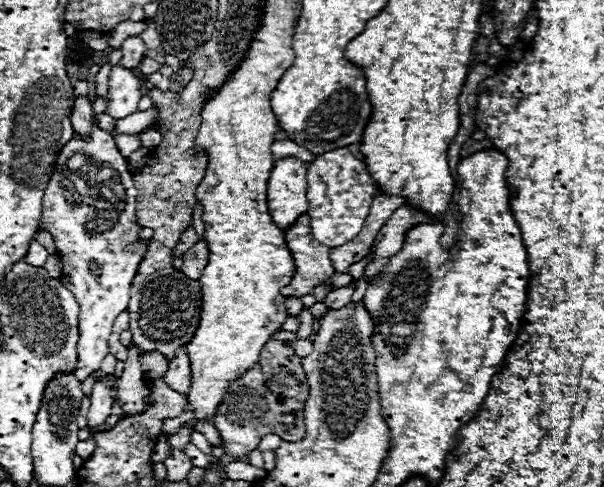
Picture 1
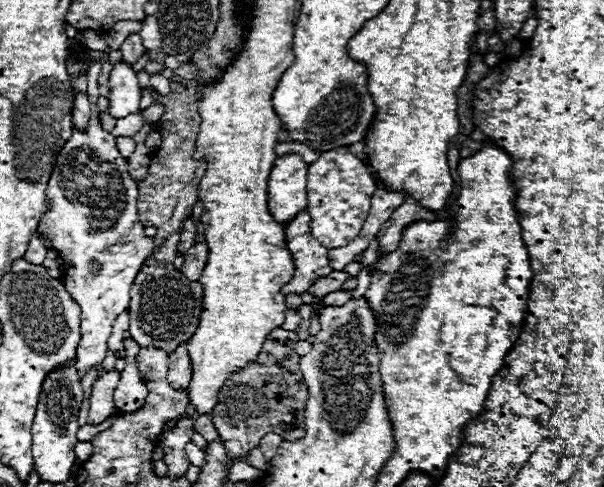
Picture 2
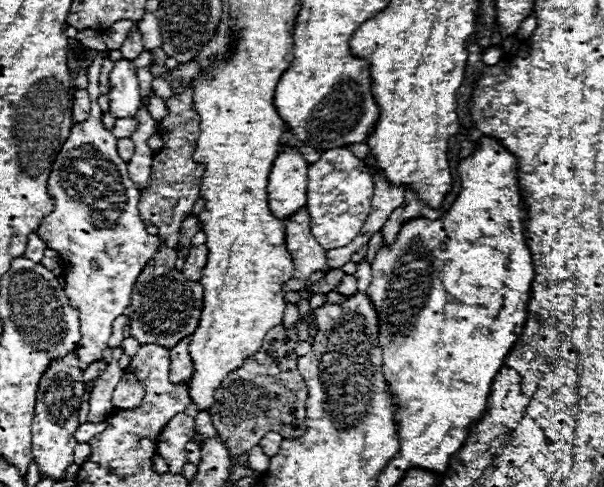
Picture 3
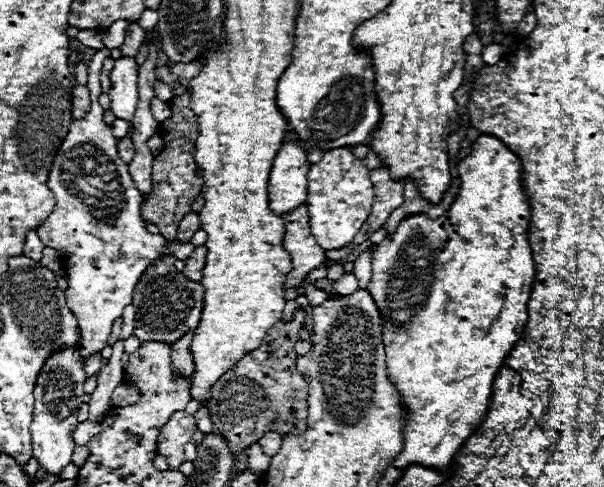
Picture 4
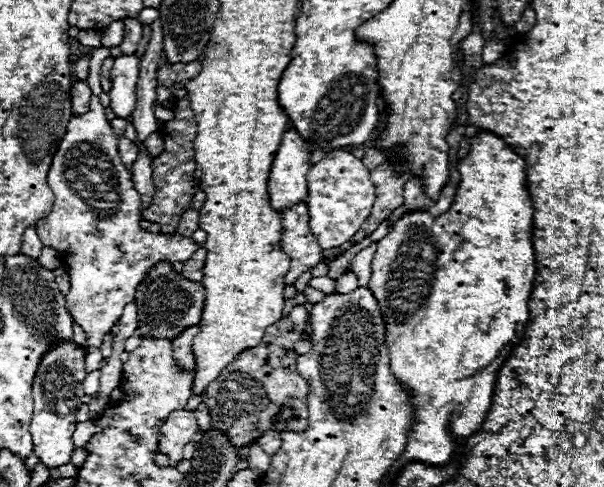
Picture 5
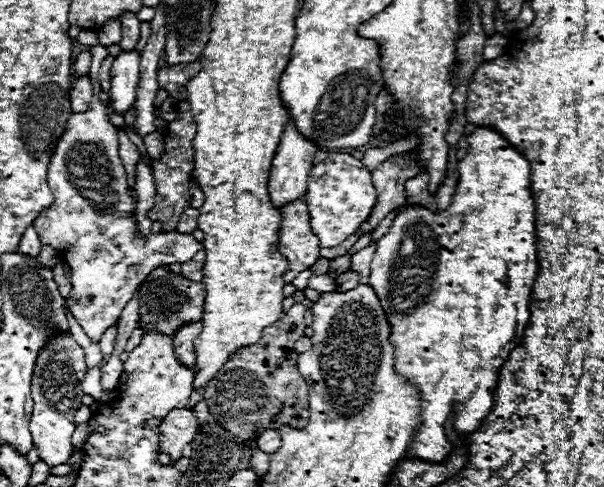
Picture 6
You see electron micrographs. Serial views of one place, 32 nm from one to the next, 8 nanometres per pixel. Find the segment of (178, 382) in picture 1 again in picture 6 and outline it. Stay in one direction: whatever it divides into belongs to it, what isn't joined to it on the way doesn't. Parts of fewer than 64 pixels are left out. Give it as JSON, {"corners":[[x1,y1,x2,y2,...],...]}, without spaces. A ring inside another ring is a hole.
{"corners":[[200,320,198,322,192,322,192,324,184,324,184,328,176,330,176,336,174,336,174,350,176,350,176,358,192,368,196,364,196,352,194,352,194,338,202,332,202,324]]}

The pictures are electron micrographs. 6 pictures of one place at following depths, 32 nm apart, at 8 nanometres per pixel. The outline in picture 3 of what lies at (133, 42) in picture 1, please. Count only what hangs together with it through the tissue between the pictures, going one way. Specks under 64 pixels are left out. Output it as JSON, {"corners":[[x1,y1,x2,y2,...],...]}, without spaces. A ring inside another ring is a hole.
{"corners":[[134,28,128,36,126,36,126,40,124,40,124,44,120,46,120,52,122,52,122,56,124,58,128,58,128,60,134,60,140,52,142,52,142,32,138,30,138,28]]}

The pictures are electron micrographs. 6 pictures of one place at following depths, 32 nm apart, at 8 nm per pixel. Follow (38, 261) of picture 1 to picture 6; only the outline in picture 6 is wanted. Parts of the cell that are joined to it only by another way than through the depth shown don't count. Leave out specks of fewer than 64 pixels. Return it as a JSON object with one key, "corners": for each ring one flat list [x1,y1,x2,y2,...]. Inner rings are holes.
{"corners":[[28,226,26,228,26,232,22,234,22,238,20,238,20,244,18,244,18,250,22,252,22,254,30,254,30,256,38,256,38,252,40,252,40,238,38,238,38,234,36,234,36,230,34,230,34,226]]}

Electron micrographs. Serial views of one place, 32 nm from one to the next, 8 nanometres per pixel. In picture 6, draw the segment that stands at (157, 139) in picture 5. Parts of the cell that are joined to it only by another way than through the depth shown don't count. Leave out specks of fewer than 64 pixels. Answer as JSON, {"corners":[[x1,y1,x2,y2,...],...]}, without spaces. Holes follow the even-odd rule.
{"corners":[[158,132,144,136,144,146,146,146,146,152,150,154,152,160,158,160,164,154,164,142,162,142,162,136]]}

